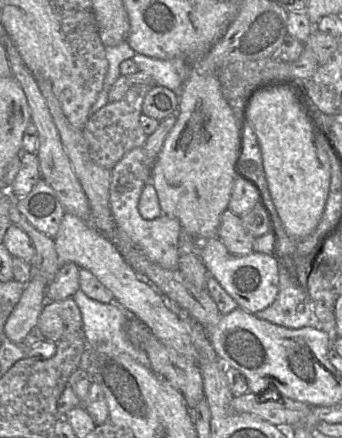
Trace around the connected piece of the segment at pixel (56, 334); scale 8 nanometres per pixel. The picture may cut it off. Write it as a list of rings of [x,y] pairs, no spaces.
[[[72,297],[46,301],[37,322],[46,340],[58,343],[67,335],[82,329],[82,315]]]

